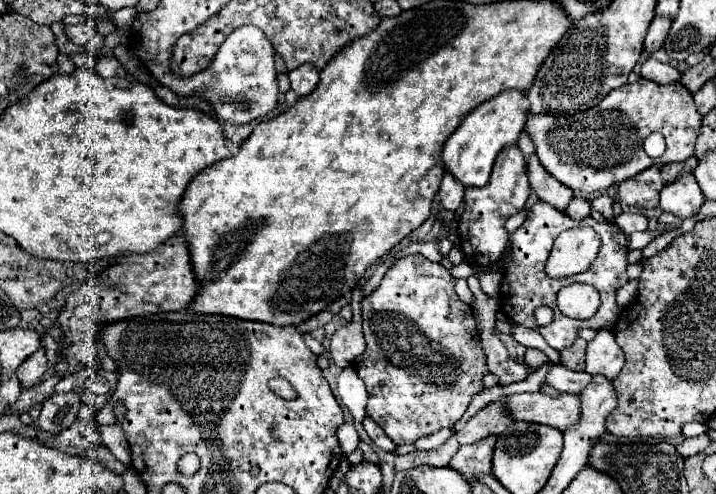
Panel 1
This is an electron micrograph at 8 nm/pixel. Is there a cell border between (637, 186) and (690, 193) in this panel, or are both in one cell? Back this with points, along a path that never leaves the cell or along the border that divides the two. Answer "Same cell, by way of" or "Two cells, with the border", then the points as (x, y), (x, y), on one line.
Two cells, with the border (659, 207), (659, 196), (661, 195), (662, 187), (669, 185), (671, 182), (674, 182), (674, 179), (677, 179), (678, 175), (693, 172)

